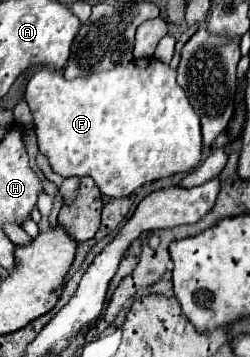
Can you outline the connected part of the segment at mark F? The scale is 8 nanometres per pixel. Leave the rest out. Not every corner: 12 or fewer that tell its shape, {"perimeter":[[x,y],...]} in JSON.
{"perimeter":[[157,58],[25,88],[39,152],[109,198],[193,170],[201,124]]}

